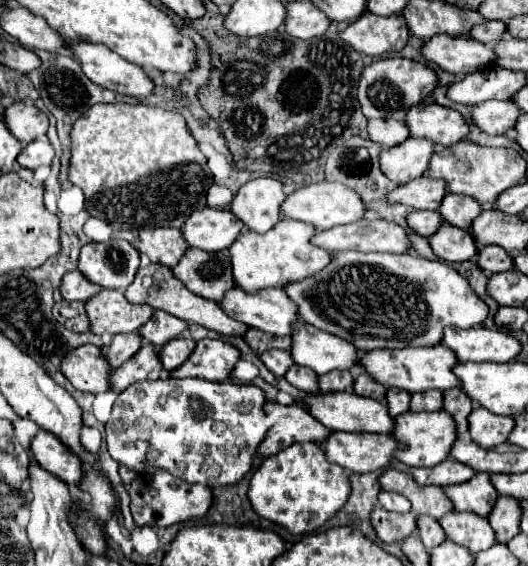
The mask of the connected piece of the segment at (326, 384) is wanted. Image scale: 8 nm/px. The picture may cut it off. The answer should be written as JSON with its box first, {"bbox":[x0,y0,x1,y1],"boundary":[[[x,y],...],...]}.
{"bbox":[319,371,353,393],"boundary":[[[333,371],[325,377],[319,377],[321,393],[335,393],[335,391],[347,391],[353,387],[353,373],[351,371]]]}

